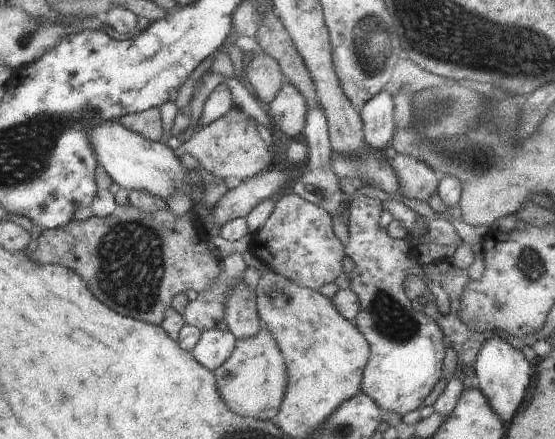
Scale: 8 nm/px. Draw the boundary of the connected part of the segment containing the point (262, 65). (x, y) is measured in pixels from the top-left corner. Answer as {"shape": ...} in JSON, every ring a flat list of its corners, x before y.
{"shape":[[265,51,257,52,248,63,246,79,254,88,257,99,268,105,277,99,285,81,281,66]]}

